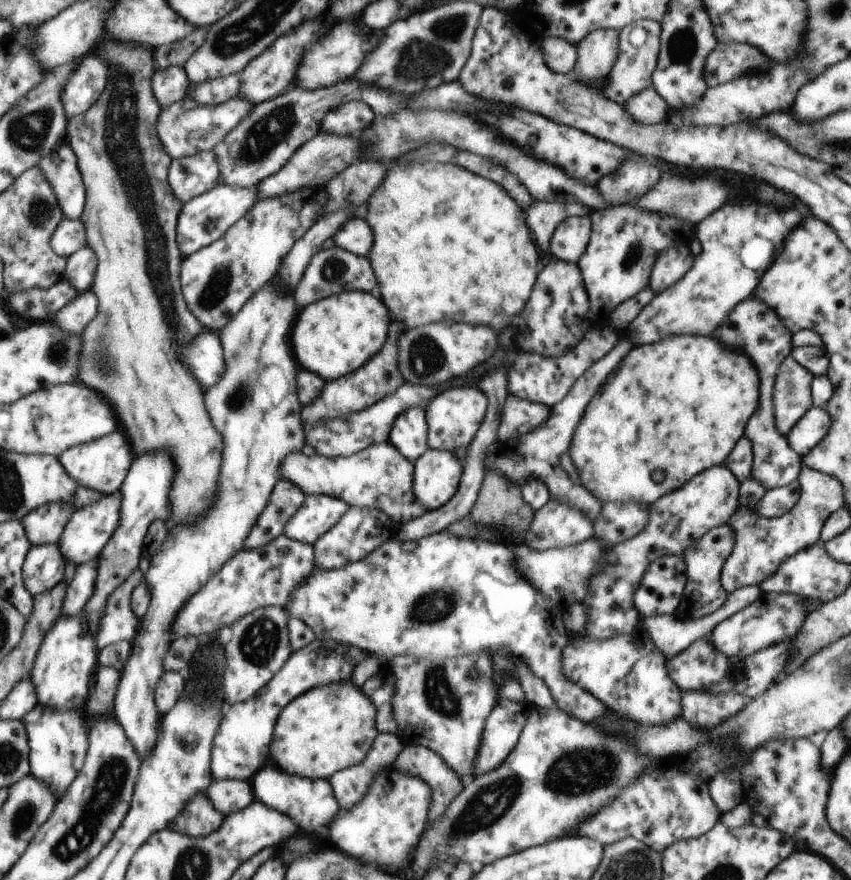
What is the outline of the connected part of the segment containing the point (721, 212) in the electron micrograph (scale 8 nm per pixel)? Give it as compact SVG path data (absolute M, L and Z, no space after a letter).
M754 202L740 204L724 203L719 209L704 218L696 225L696 238L700 241L702 252L695 257L692 268L678 281L654 298L640 311L640 314L628 325L628 340L632 344L652 344L660 338L672 336L672 334L718 334L719 326L723 323L728 313L744 298L748 298L754 292L758 280L762 278L764 270L772 264L772 258L776 256L776 250L780 250L780 242L784 242L784 236L804 218L808 216L808 208L800 202L786 212L776 212L776 208L760 206Z

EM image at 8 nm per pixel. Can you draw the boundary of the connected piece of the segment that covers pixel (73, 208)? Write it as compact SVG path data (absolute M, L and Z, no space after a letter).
M68 143L59 146L37 166L50 182L66 218L81 218L86 204L84 184L76 166L76 156Z

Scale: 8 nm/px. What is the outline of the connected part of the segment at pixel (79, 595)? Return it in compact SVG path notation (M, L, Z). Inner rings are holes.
M98 558L76 567L73 580L67 588L62 616L70 617L71 615L80 615L83 612L84 605L94 592L97 560Z

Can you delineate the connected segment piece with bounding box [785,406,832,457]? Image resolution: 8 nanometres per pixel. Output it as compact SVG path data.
M812 406L785 437L792 450L803 457L826 436L831 424L828 411Z

